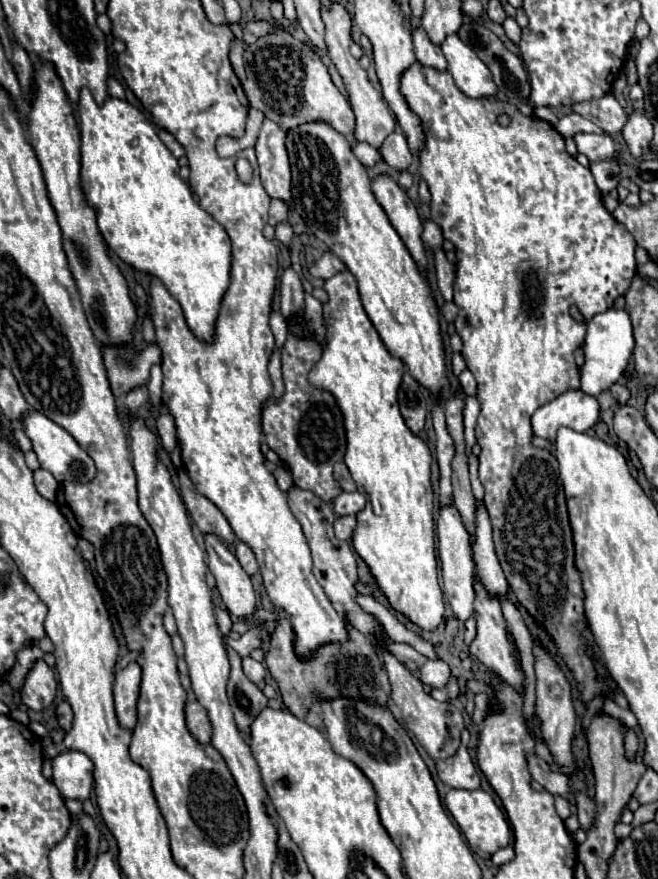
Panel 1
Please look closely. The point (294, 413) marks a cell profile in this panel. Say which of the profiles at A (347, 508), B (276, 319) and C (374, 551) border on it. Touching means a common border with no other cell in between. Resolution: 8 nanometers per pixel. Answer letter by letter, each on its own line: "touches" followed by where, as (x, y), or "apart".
A: touches (337, 496)
B: touches (285, 340)
C: touches (335, 400)

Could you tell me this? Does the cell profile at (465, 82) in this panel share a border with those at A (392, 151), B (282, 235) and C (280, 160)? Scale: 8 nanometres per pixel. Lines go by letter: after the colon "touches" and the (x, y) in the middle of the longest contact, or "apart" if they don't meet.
A: apart
B: apart
C: apart

